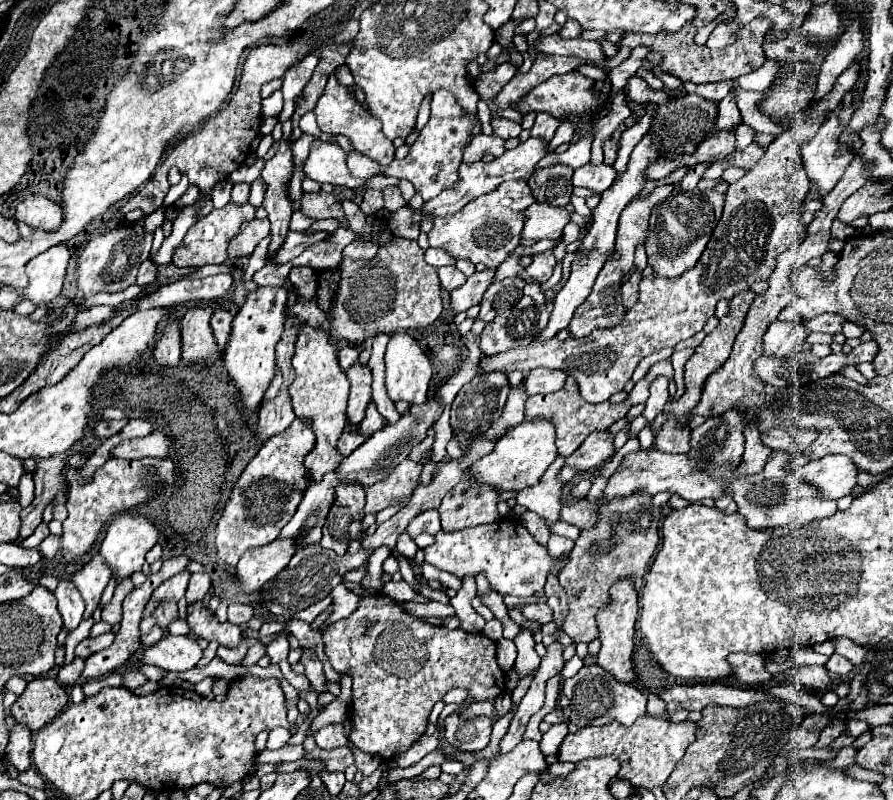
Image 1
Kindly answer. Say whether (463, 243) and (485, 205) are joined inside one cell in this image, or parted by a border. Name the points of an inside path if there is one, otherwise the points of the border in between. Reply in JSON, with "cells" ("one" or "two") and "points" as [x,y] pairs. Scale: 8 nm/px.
{"cells":"one","points":[[473,225]]}

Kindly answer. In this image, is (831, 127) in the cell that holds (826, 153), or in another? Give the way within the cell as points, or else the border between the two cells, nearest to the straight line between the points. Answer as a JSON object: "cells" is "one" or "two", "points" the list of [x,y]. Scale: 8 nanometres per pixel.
{"cells":"one","points":[[826,140]]}

